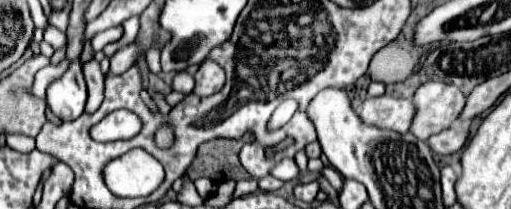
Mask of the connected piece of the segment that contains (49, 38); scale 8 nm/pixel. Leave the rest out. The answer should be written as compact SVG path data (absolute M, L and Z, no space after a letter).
M47 25L47 27L45 27L45 35L43 35L43 39L45 39L53 49L59 49L59 47L63 47L63 45L65 45L67 35L65 35L63 31L55 29L53 25Z

